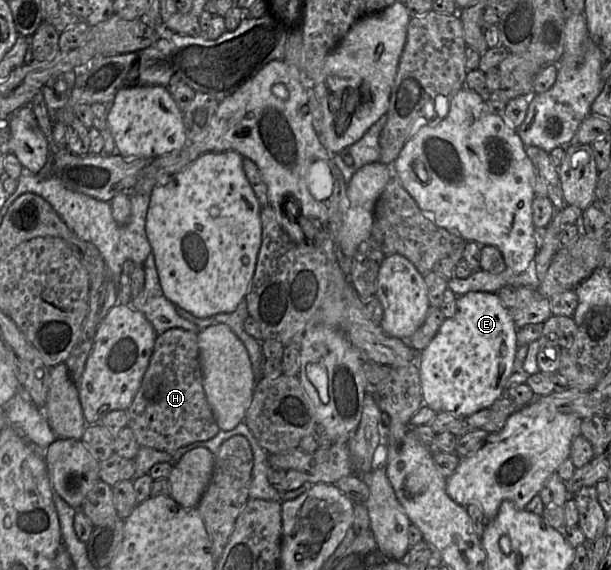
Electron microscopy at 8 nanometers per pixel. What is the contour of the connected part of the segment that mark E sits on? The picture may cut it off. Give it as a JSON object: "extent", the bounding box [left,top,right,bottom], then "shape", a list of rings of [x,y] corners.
{"extent":[417,292,518,418],"shape":[[[468,292],[464,295],[458,296],[455,303],[455,314],[444,320],[430,344],[417,354],[421,391],[427,406],[437,413],[447,412],[467,418],[482,409],[490,407],[495,401],[500,399],[504,394],[504,386],[507,380],[514,372],[513,366],[517,351],[517,329],[518,328],[513,321],[510,310],[504,306],[496,293]]]}

